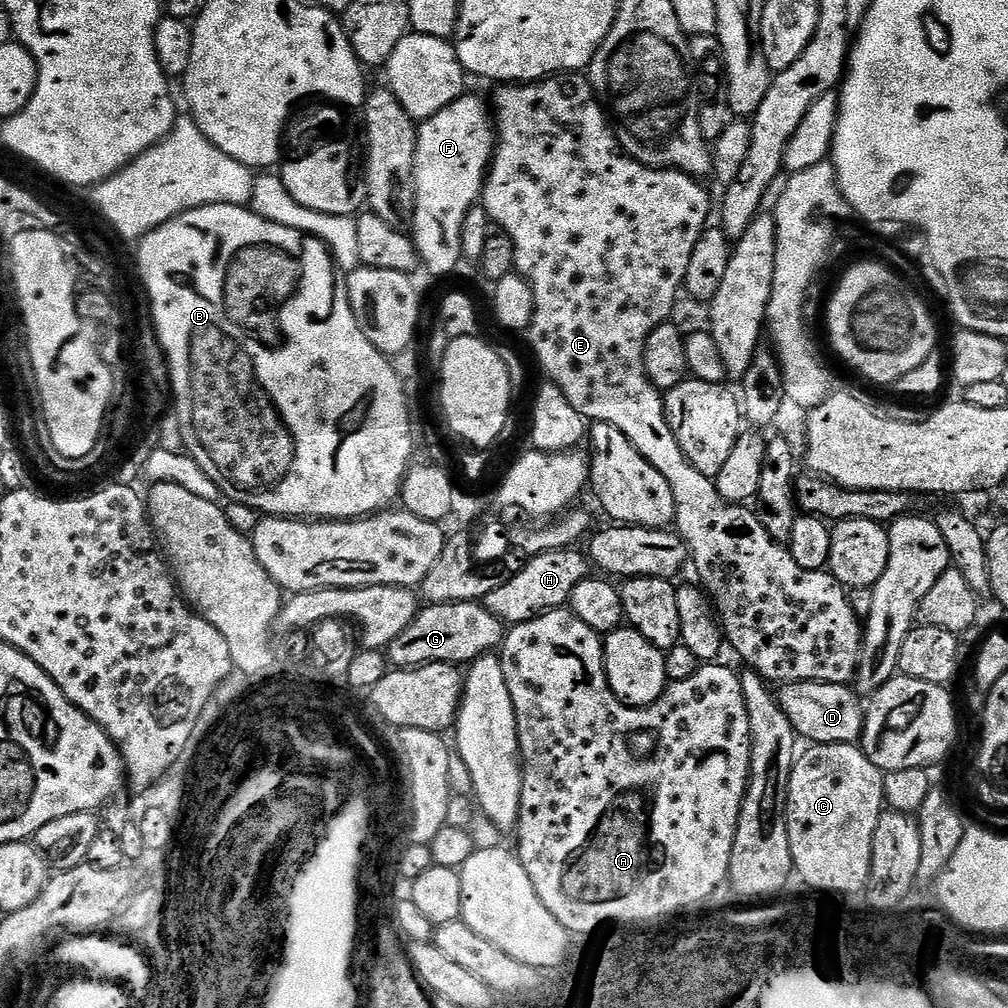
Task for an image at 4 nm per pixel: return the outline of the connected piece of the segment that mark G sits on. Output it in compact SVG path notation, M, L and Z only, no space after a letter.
M471 600L457 604L428 604L390 642L386 649L387 663L393 669L420 668L423 664L471 665L479 656L495 653L504 642L506 626L483 603Z

